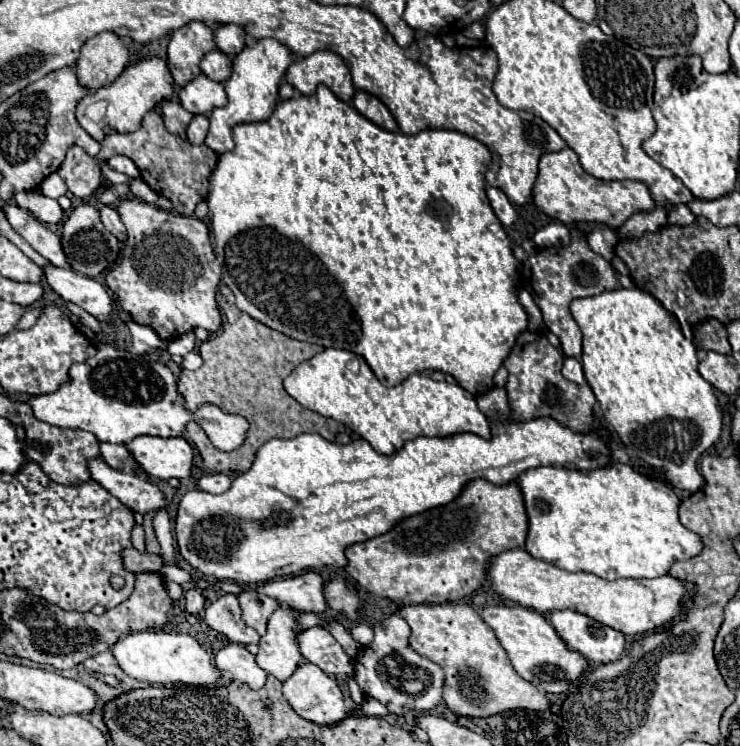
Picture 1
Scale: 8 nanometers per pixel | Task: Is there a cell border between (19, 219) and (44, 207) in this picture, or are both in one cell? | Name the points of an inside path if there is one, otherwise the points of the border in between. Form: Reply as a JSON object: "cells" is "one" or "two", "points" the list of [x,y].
{"cells":"two","points":[[13,202],[17,203],[19,208],[29,211],[44,225],[51,227]]}

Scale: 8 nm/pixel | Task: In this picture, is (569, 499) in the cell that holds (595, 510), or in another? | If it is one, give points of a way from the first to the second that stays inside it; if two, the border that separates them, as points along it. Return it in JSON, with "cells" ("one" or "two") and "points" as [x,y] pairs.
{"cells":"one","points":[[583,501]]}

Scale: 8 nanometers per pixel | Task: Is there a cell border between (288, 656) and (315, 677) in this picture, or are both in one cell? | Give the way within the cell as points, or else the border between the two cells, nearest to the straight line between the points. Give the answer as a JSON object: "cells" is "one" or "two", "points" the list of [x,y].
{"cells":"two","points":[[282,683],[285,680],[287,680],[287,678],[291,677],[291,674],[295,672],[297,666],[299,666],[299,664],[302,663],[303,660]]}

